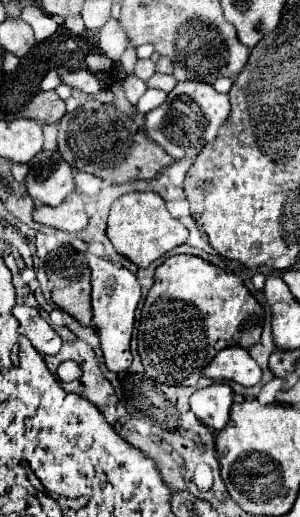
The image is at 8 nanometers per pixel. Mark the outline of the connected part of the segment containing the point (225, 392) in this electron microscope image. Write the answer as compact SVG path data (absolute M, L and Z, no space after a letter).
M215 383L205 389L197 389L191 395L193 413L213 431L221 431L227 425L231 403L233 391L225 383Z

